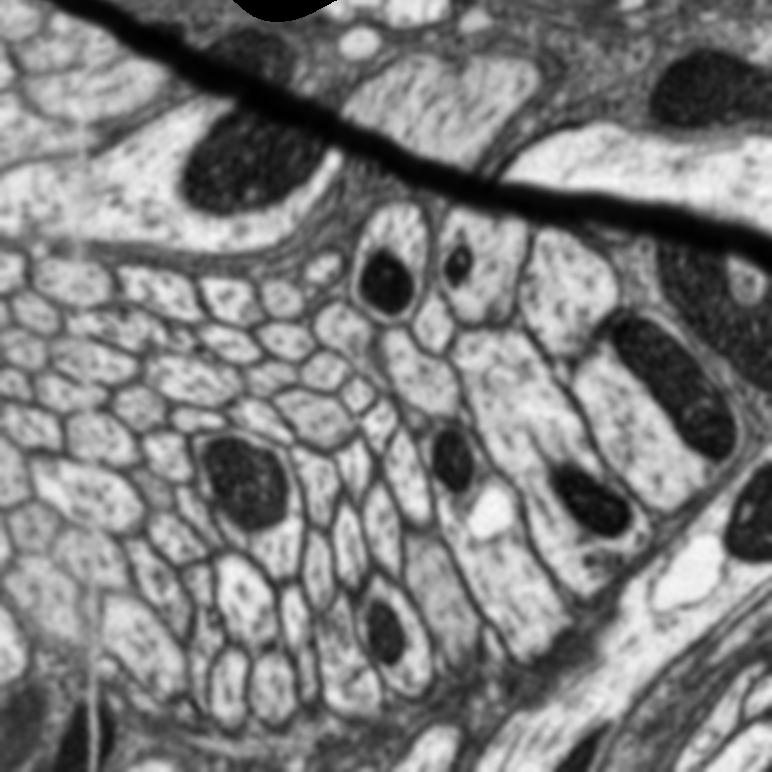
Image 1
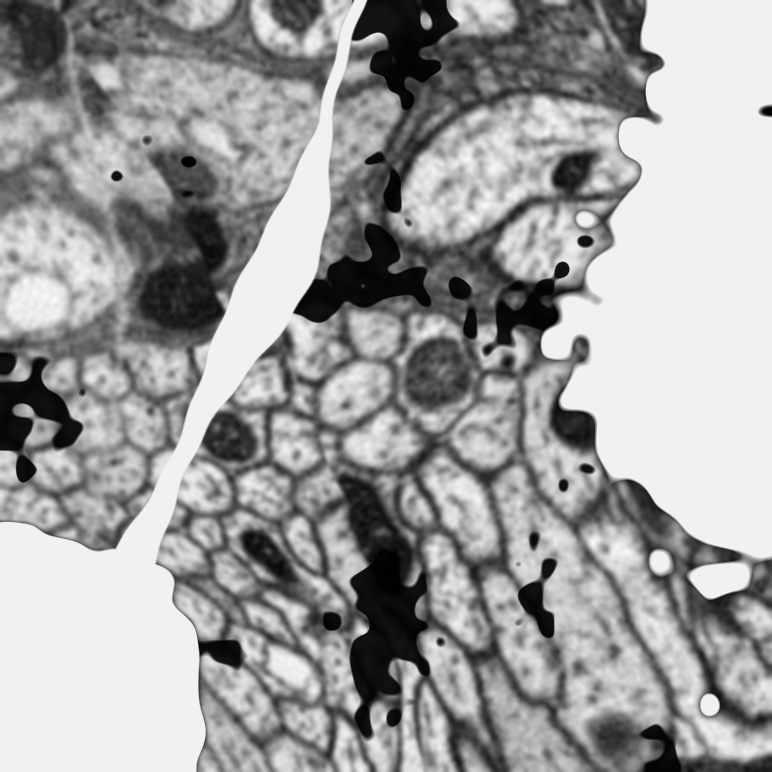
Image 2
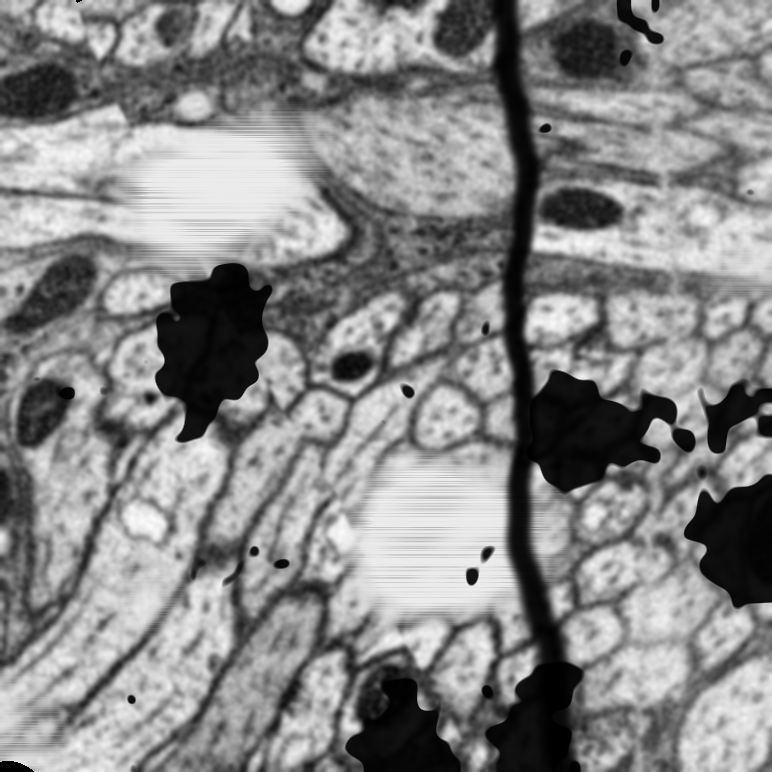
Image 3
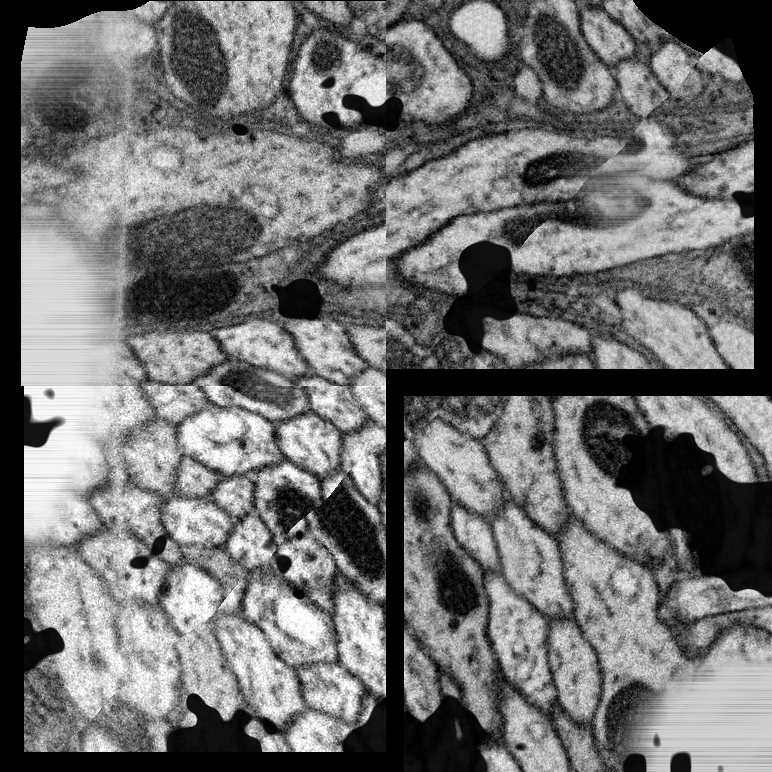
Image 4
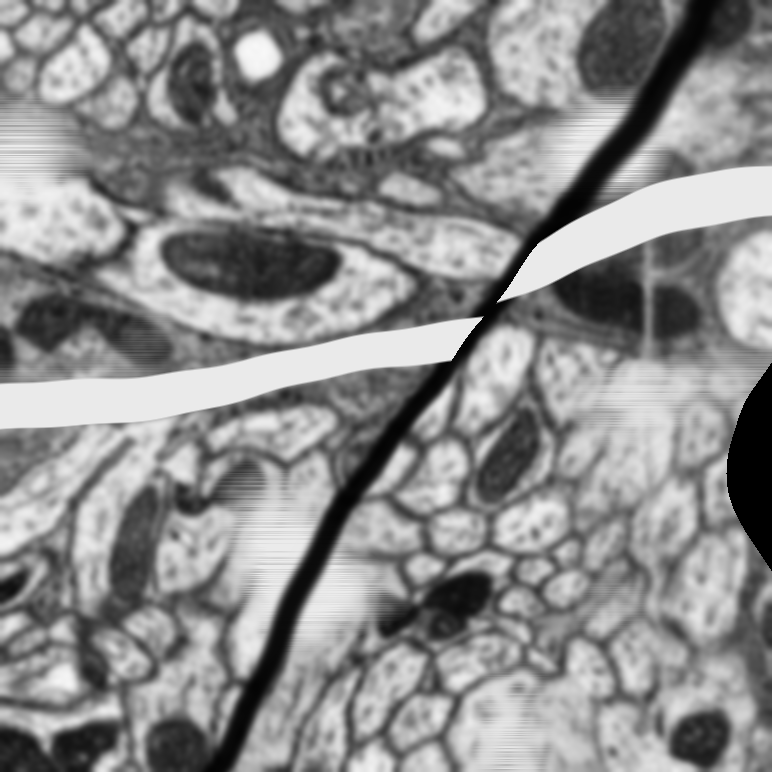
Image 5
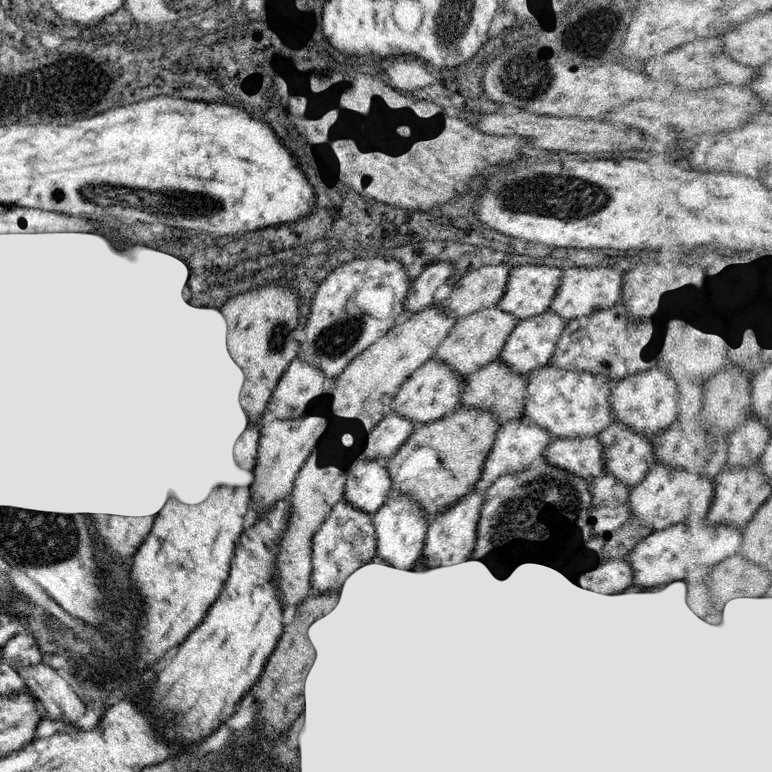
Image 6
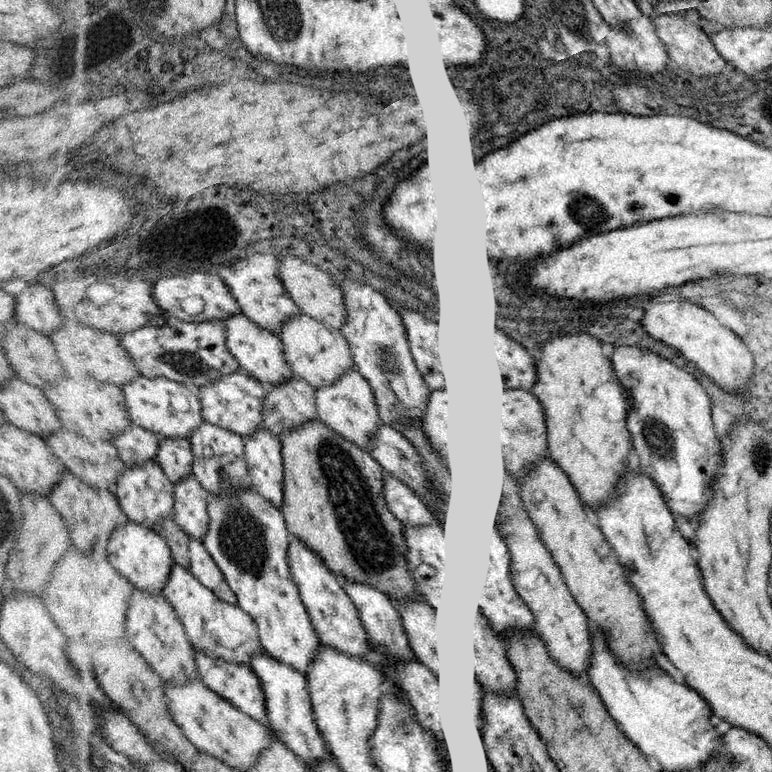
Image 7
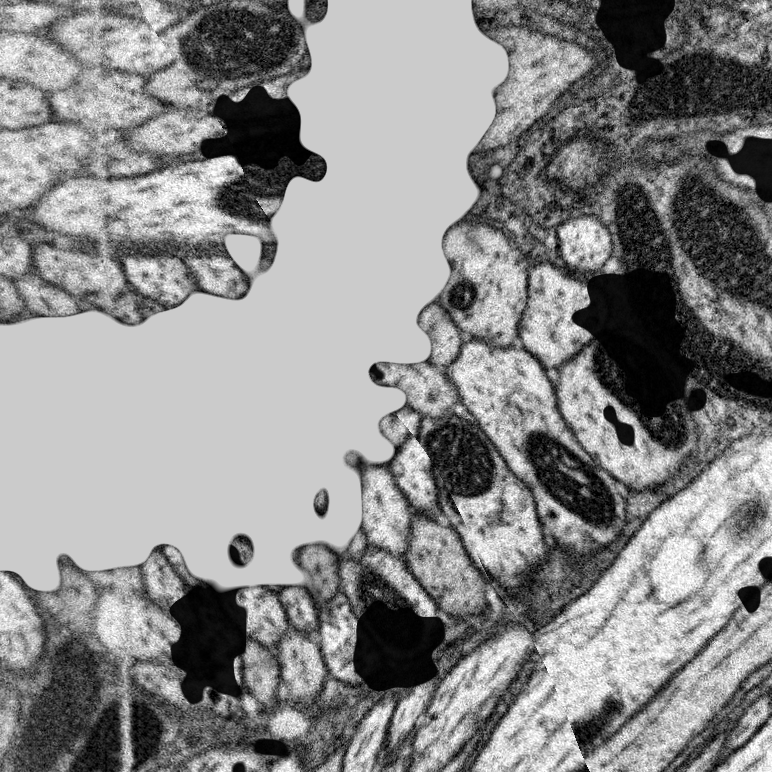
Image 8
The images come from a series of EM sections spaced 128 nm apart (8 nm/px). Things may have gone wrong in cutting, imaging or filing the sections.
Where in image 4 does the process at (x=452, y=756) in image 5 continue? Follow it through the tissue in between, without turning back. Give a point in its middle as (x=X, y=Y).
(x=275, y=690)

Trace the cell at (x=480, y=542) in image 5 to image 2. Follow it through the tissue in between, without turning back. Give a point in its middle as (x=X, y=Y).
(x=268, y=492)

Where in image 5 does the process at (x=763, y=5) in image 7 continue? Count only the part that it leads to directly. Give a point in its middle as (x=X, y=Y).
(x=41, y=34)

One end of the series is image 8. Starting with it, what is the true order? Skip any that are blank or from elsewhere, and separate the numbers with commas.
8, 1, 6, 3, 7, 2, 4, 5

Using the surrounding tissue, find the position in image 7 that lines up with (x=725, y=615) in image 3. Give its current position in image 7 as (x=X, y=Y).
(x=20, y=585)

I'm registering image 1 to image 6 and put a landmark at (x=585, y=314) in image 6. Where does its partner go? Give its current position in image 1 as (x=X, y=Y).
(x=189, y=329)

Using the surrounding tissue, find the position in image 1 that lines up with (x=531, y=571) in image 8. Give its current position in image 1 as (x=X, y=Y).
(x=522, y=594)

